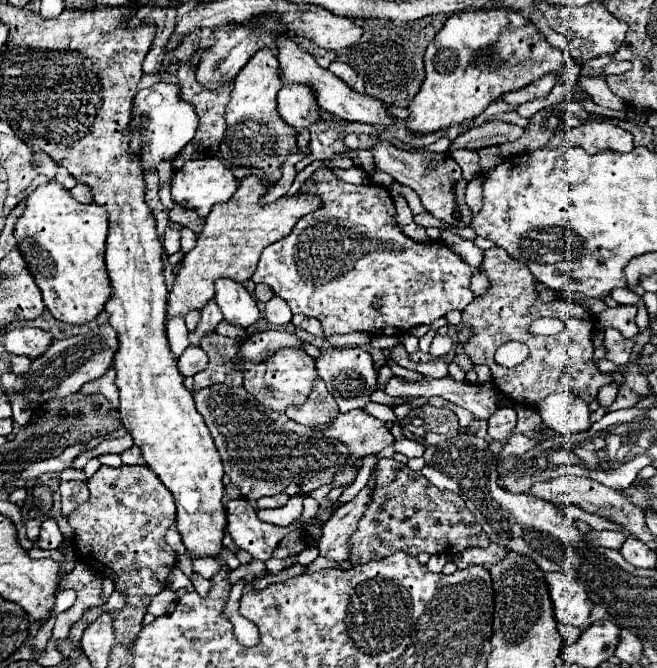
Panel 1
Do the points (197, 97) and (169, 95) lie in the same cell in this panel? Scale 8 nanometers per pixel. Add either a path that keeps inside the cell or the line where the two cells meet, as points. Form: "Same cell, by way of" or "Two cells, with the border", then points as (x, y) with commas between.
Two cells, with the border (172, 164), (176, 161), (176, 157), (185, 149), (185, 146), (193, 139), (198, 128), (197, 113), (189, 102), (185, 102), (181, 98), (178, 83)

